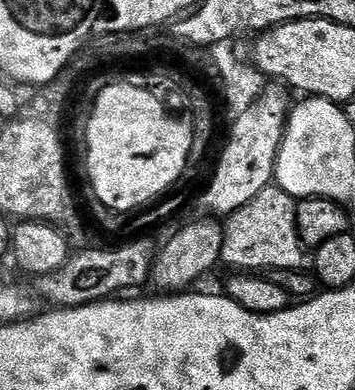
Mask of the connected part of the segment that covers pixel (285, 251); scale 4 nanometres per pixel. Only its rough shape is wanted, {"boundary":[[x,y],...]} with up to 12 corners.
{"boundary":[[267,186],[228,215],[220,261],[303,270],[296,199]]}

